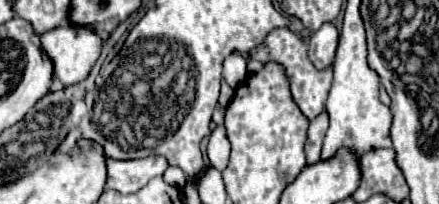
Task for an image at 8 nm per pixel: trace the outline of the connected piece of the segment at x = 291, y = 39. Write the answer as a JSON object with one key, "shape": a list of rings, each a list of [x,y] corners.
{"shape":[[[278,28],[278,30],[270,32],[266,42],[258,50],[254,50],[250,54],[250,58],[256,58],[260,62],[276,60],[276,62],[282,62],[282,66],[286,66],[286,74],[290,74],[290,88],[292,88],[294,102],[300,106],[300,110],[310,120],[316,118],[324,110],[324,102],[326,102],[326,96],[328,96],[328,90],[330,90],[330,82],[332,82],[332,70],[316,70],[310,64],[308,56],[306,56],[304,42],[294,32],[290,32],[288,28]]]}

